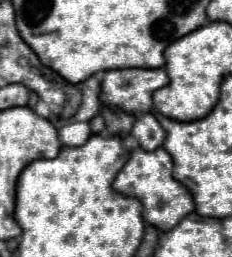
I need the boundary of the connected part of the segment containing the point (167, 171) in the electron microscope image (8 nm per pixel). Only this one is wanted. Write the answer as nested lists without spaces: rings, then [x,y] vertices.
[[[134,148],[130,152],[130,158],[126,166],[118,172],[114,180],[114,190],[122,196],[138,198],[144,206],[144,220],[148,220],[158,230],[170,230],[174,228],[186,214],[194,212],[194,202],[190,198],[190,192],[172,178],[172,158],[164,148],[156,148],[152,152],[146,152],[142,148]]]

